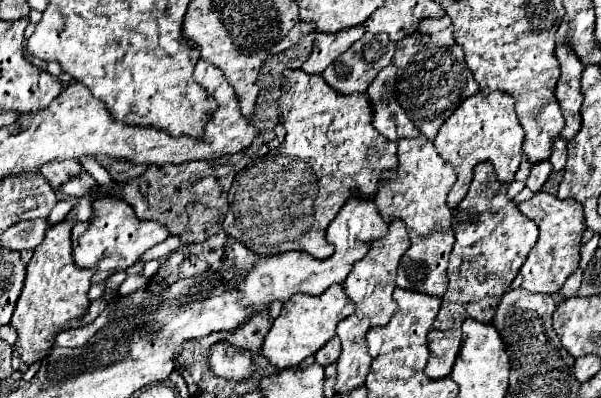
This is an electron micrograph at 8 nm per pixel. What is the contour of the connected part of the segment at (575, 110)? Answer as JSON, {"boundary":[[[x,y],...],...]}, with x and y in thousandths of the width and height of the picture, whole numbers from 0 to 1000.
{"boundary":[[[930,108],[923,123],[923,138],[933,158],[933,198],[927,209],[927,254],[930,254],[930,264],[937,274],[937,294],[940,294],[940,324],[937,324],[933,344],[940,344],[947,354],[967,324],[967,259],[970,259],[967,183],[973,173],[973,163],[950,128],[950,118],[943,108]]]}

